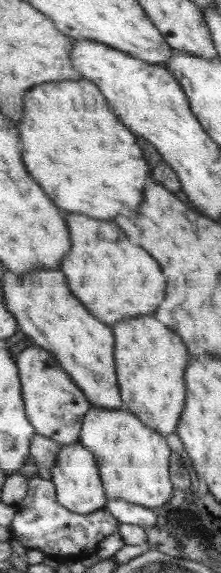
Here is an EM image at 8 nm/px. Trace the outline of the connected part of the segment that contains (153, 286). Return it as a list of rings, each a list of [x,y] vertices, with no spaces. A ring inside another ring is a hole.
[[[68,214],[68,228],[72,228],[72,252],[64,260],[62,272],[68,272],[72,280],[72,292],[100,316],[106,324],[136,317],[136,314],[150,314],[164,300],[164,276],[158,262],[140,246],[134,246],[124,232],[106,220],[88,218],[84,214]]]

